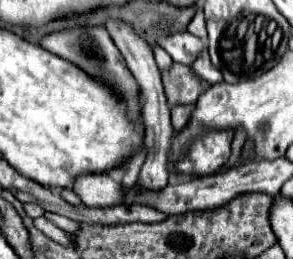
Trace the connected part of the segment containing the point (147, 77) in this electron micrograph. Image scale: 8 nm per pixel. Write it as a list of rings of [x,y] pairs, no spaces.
[[[107,22],[107,32],[113,38],[115,46],[119,48],[119,52],[123,54],[123,58],[127,60],[127,68],[131,70],[131,74],[135,76],[139,90],[141,90],[141,108],[143,108],[143,122],[145,122],[145,146],[147,146],[147,158],[141,166],[139,172],[139,180],[135,184],[135,192],[141,190],[153,190],[159,192],[167,186],[169,182],[169,170],[167,170],[167,154],[171,150],[171,140],[175,136],[175,130],[171,126],[171,116],[169,116],[169,106],[167,106],[167,98],[165,98],[165,90],[161,84],[161,70],[155,64],[153,52],[151,48],[147,48],[147,44],[143,44],[143,40],[139,36],[135,36],[133,28],[125,22]]]

